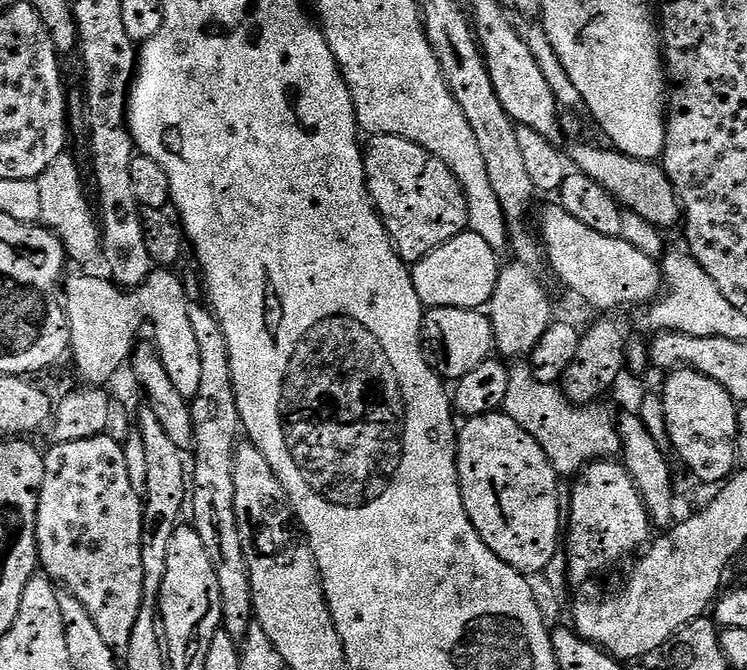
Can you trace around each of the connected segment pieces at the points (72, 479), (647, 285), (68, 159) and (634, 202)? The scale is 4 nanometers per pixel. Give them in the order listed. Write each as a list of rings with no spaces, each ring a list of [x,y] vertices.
[[[106,435],[95,436],[94,438],[82,438],[78,442],[62,442],[61,444],[53,443],[49,452],[43,453],[44,457],[44,477],[38,496],[38,514],[36,515],[36,554],[38,557],[39,567],[43,575],[47,576],[53,582],[59,582],[82,606],[86,606],[86,614],[94,618],[94,626],[102,634],[106,646],[117,654],[127,653],[130,646],[130,634],[134,630],[134,622],[138,620],[140,607],[144,601],[144,591],[142,590],[142,530],[144,529],[144,505],[142,496],[135,492],[129,481],[129,471],[126,468],[126,459],[123,454],[124,445],[113,440]]]
[[[559,206],[548,208],[540,216],[539,235],[542,237],[542,248],[546,253],[546,264],[556,271],[556,276],[576,296],[581,296],[592,308],[612,308],[615,304],[651,305],[662,292],[662,268],[657,261],[652,260],[642,250],[638,250],[630,242],[621,240],[618,236],[607,236],[590,230],[578,218],[570,218],[566,210]]]
[[[65,152],[54,158],[46,170],[35,181],[38,186],[40,209],[40,224],[53,232],[62,242],[65,257],[76,264],[92,264],[102,256],[102,229],[97,215],[88,206],[88,198],[84,194],[84,184],[80,178],[80,170],[71,153]]]
[[[576,144],[570,151],[570,160],[575,171],[586,174],[598,182],[598,186],[605,188],[617,200],[621,208],[638,214],[638,218],[646,218],[656,228],[669,230],[681,223],[682,213],[680,199],[668,181],[659,163],[651,160],[639,160],[633,156],[626,156],[623,152],[611,147],[595,148],[592,144]]]

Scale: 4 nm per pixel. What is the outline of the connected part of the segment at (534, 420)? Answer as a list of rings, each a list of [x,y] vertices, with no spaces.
[[[516,362],[511,365],[506,386],[506,402],[502,411],[505,416],[514,418],[514,422],[518,422],[518,426],[522,426],[522,430],[526,430],[526,434],[530,434],[534,442],[542,446],[546,458],[561,477],[572,475],[575,477],[584,472],[597,458],[612,458],[620,452],[620,436],[616,433],[616,420],[606,409],[600,407],[604,406],[571,404],[557,385],[538,382],[538,378],[534,378],[531,363]]]

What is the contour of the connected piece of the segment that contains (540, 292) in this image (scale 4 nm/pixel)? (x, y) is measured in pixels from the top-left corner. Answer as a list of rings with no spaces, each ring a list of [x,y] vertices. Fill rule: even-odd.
[[[509,264],[509,268],[508,265],[501,267],[500,277],[490,301],[492,332],[496,336],[494,348],[501,357],[524,358],[534,351],[540,336],[546,334],[548,325],[553,323],[554,316],[552,304],[548,301],[548,292],[540,285],[537,273],[524,264]],[[536,316],[540,316],[540,320],[536,320]]]

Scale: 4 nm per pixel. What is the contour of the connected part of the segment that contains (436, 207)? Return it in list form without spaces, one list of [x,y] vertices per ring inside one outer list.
[[[373,136],[363,145],[364,177],[368,183],[368,194],[372,197],[380,219],[383,220],[388,238],[396,248],[396,253],[411,266],[417,264],[426,254],[430,254],[438,246],[450,242],[468,227],[468,211],[466,210],[466,194],[458,182],[458,178],[434,154],[430,154],[422,146],[397,136]]]

